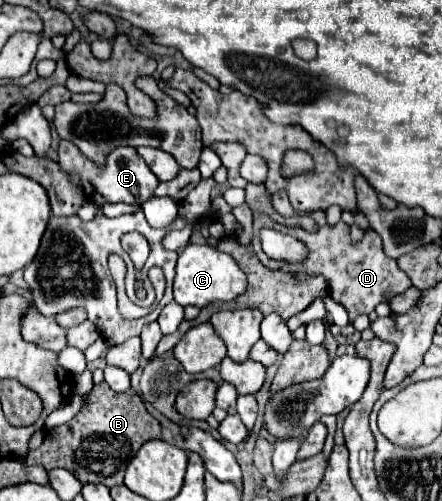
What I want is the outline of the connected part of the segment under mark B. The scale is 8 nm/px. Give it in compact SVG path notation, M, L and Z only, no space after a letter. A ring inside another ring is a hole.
M105 382L95 384L93 390L83 396L83 408L63 426L45 432L45 440L37 450L27 454L27 464L39 464L47 472L53 468L65 468L77 476L83 484L123 484L123 474L131 458L141 444L153 438L161 438L161 424L147 412L143 400L135 392L113 392Z

